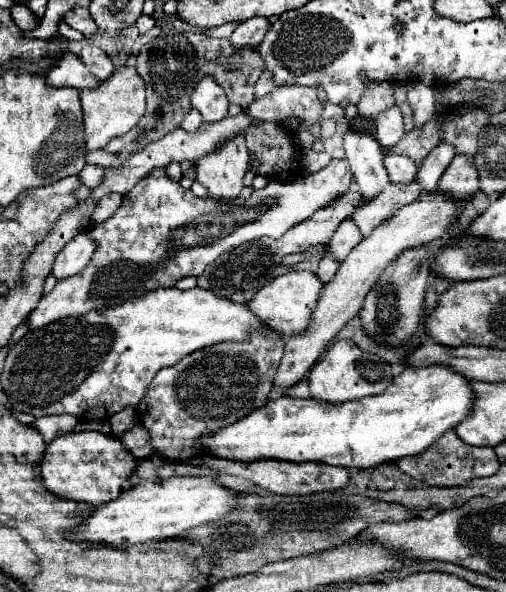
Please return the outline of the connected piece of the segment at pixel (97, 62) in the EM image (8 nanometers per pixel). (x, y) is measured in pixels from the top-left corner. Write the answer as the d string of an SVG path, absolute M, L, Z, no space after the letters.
M85 44L85 46L83 46L81 60L83 60L83 64L89 68L89 72L91 72L95 78L99 78L99 80L107 80L107 78L113 74L113 70L115 70L115 66L113 66L113 62L109 60L109 56L107 56L101 48L95 48L95 46L91 46L91 44Z

